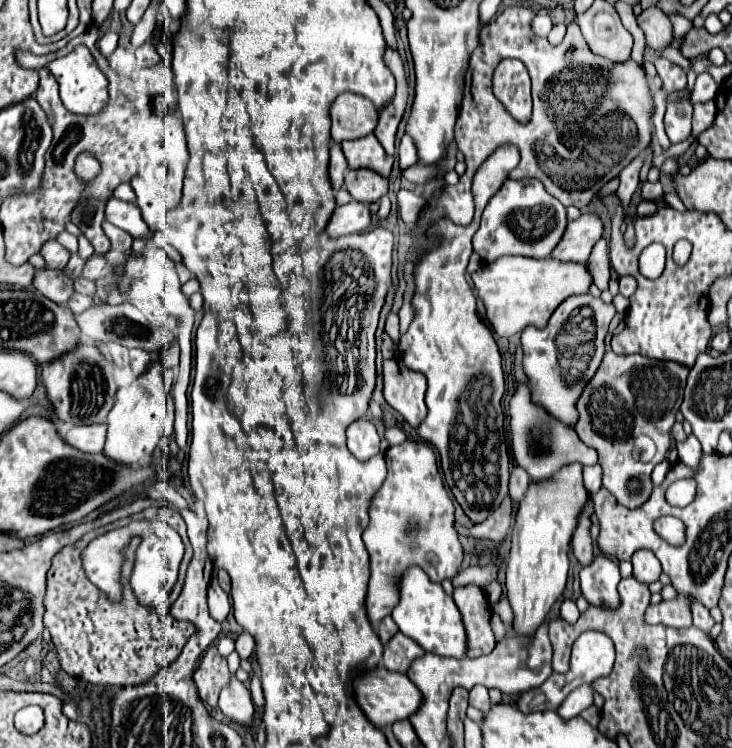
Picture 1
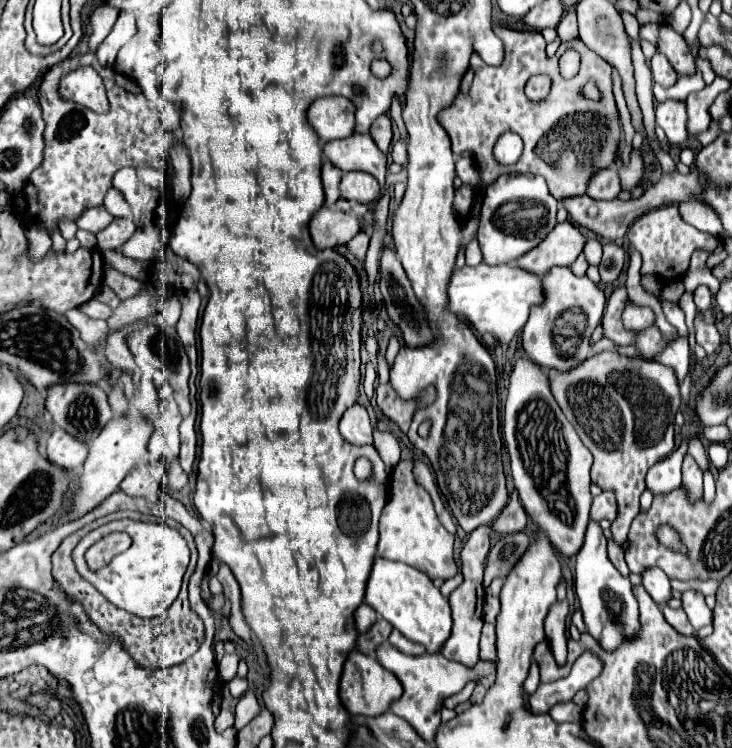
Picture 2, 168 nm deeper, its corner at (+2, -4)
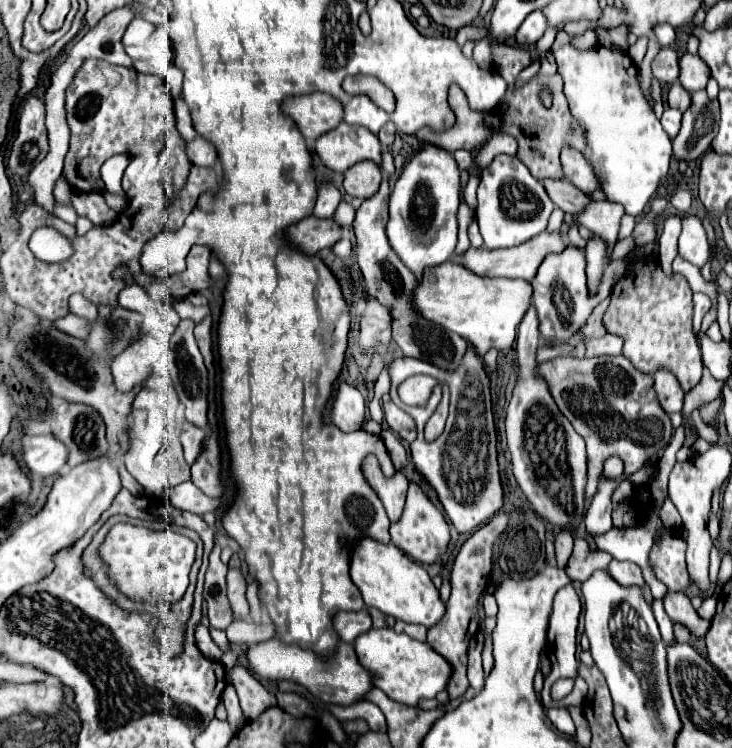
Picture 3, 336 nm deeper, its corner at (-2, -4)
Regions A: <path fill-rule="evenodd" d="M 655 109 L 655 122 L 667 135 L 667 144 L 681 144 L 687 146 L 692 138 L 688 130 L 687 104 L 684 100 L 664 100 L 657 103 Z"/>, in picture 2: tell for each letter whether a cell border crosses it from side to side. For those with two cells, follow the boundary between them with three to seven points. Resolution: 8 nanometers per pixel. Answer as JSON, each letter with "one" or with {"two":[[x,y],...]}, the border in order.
{"A":"one"}

